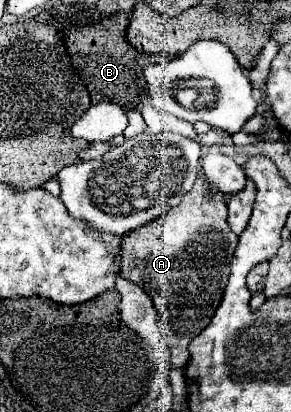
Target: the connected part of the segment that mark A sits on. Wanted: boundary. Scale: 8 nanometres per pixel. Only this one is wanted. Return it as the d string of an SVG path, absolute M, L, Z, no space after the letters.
M199 172L195 186L183 196L181 204L159 216L159 220L123 236L121 276L147 288L157 306L163 336L171 348L171 364L179 370L189 360L189 342L211 322L221 304L231 256L237 246L237 236L229 232L227 200L223 196L207 196L203 172Z

